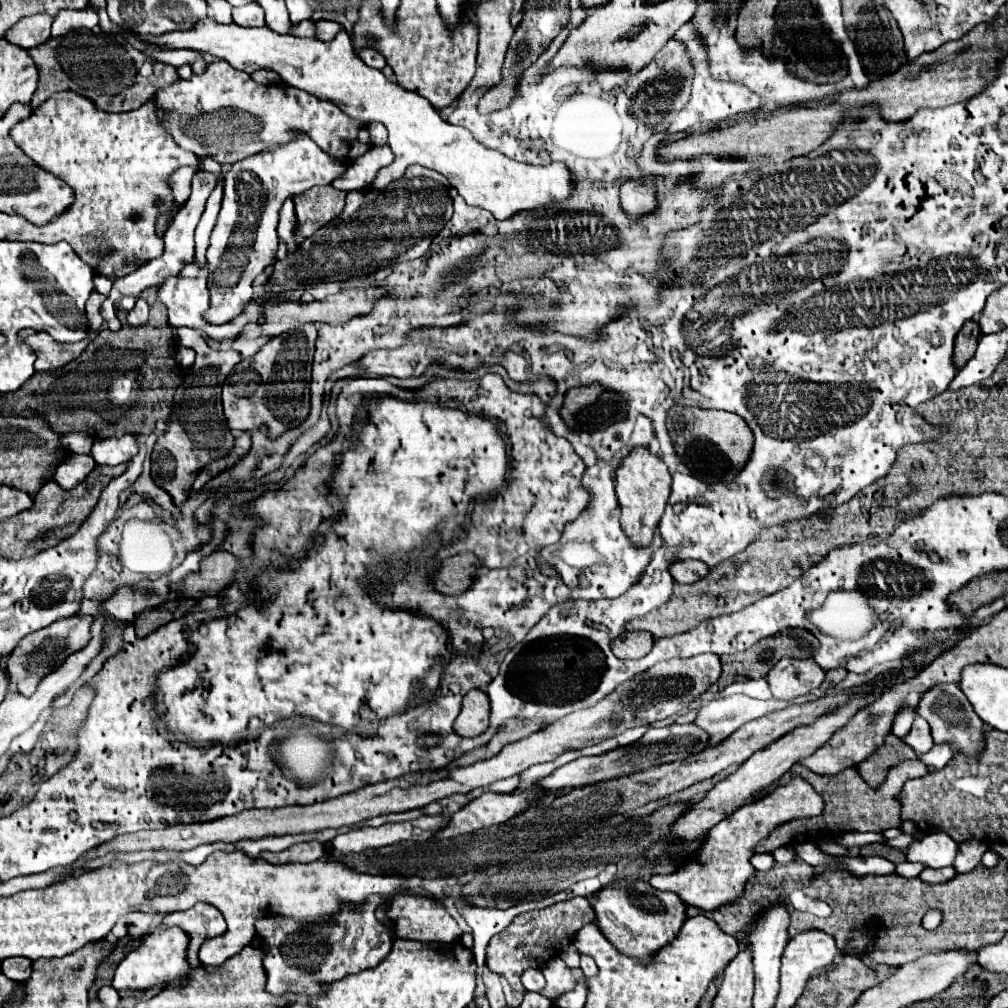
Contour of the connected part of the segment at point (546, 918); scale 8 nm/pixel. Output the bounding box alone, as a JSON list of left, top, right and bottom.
[487,896,595,992]

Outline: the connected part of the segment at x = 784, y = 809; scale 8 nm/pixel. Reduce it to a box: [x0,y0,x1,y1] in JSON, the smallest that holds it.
[649,776,823,912]

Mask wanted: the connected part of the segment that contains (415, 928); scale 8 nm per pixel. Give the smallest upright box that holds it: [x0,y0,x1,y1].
[387,894,463,942]

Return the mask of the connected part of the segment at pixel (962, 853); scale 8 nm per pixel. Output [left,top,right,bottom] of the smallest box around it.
[953,840,987,872]

